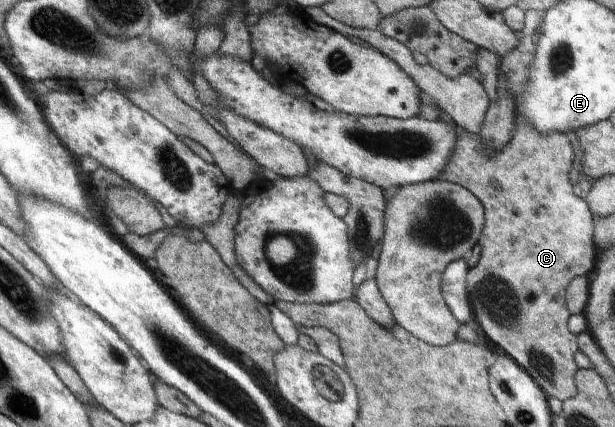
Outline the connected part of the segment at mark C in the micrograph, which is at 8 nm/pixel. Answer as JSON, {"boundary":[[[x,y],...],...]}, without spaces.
{"boundary":[[[440,110],[440,120],[449,125],[456,133],[456,142],[452,149],[449,159],[444,165],[443,171],[440,173],[438,180],[448,181],[468,189],[482,203],[485,210],[485,223],[482,234],[480,235],[477,244],[482,248],[482,254],[476,268],[470,268],[467,272],[467,291],[469,292],[469,300],[472,300],[474,307],[474,316],[477,322],[482,326],[482,330],[487,334],[488,338],[502,348],[505,354],[516,361],[518,366],[521,366],[533,379],[538,386],[547,394],[548,397],[558,398],[565,401],[569,398],[574,398],[577,393],[575,385],[575,374],[579,369],[574,360],[574,353],[579,350],[579,342],[577,336],[568,328],[568,318],[570,311],[567,309],[565,298],[567,297],[566,289],[568,283],[577,276],[586,275],[592,268],[595,267],[595,260],[598,252],[595,249],[593,241],[593,216],[591,215],[589,206],[586,204],[584,197],[578,197],[572,190],[572,184],[568,182],[568,174],[573,172],[574,151],[572,144],[568,140],[568,135],[564,131],[554,131],[551,133],[541,133],[526,117],[521,117],[520,113],[516,113],[511,131],[510,142],[504,145],[499,151],[489,151],[485,149],[485,144],[481,138],[474,133],[469,133],[462,127],[459,127],[452,119]]]}

